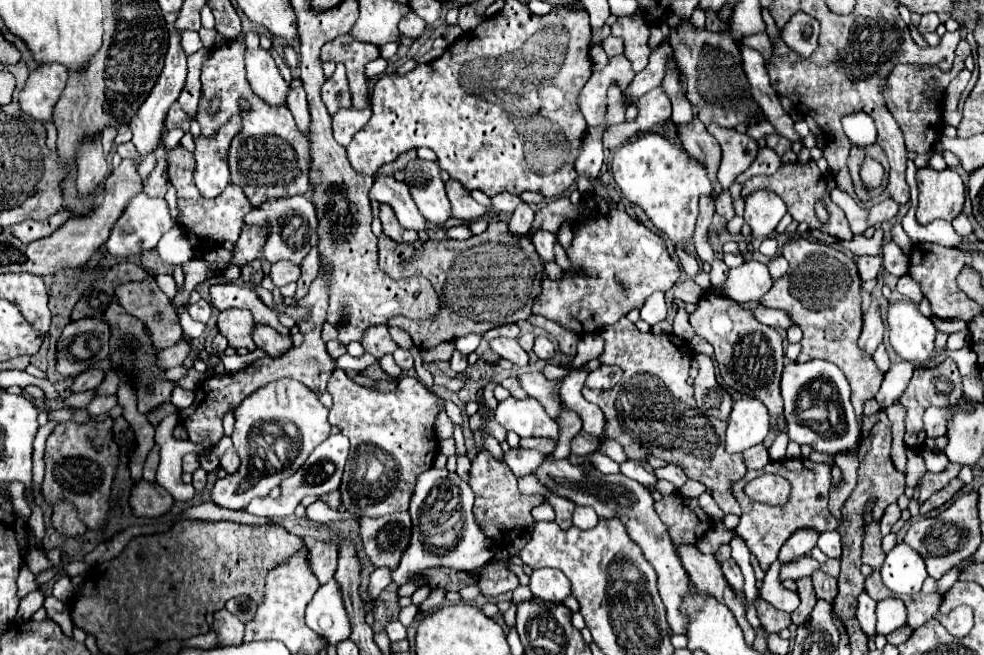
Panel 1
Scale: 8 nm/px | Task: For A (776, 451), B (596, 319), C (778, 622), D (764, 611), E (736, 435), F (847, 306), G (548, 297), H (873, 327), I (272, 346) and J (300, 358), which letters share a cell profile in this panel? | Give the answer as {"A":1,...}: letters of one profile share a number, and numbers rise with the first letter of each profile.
{"A":1,"B":2,"C":3,"D":3,"E":4,"F":5,"G":2,"H":6,"I":7,"J":8}

